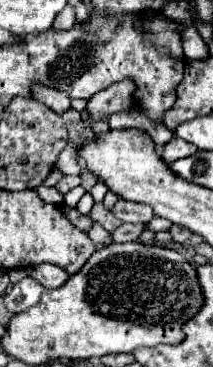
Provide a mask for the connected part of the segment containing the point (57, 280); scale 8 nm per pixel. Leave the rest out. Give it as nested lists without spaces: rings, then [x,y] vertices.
[[[42,264],[42,266],[30,266],[30,270],[26,270],[26,274],[30,278],[34,278],[36,282],[40,282],[46,290],[54,290],[60,288],[62,282],[66,282],[70,276],[66,274],[66,270],[62,270],[60,266],[50,266],[50,264]]]

